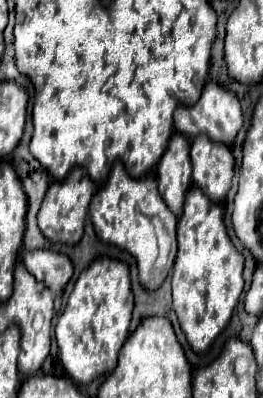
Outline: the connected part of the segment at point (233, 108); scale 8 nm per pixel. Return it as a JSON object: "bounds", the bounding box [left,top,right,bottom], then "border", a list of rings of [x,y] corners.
{"bounds":[174,83,244,147],"border":[[[206,83],[204,91],[202,91],[202,97],[196,105],[178,107],[174,111],[174,129],[176,129],[176,133],[182,133],[188,139],[194,139],[198,135],[206,135],[214,143],[222,143],[222,145],[230,147],[242,125],[244,125],[244,117],[242,117],[240,101],[236,99],[234,93],[222,89],[216,83]]]}

